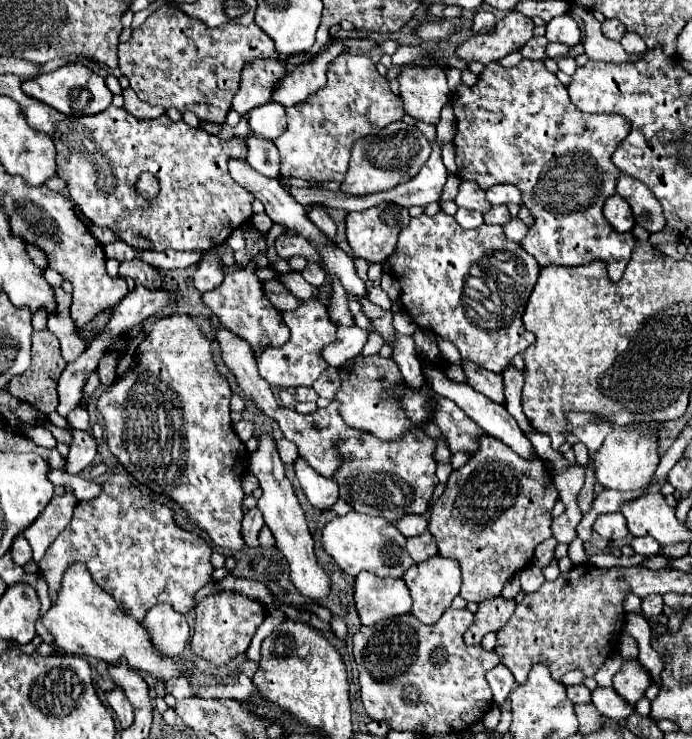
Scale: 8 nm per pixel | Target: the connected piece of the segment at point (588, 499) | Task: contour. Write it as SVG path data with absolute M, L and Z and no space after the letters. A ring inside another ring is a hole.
M587 463L587 465L585 466L585 470L586 479L584 487L582 487L577 498L577 503L582 514L585 514L586 512L589 511L592 502L595 498L595 493L593 489L596 483L596 478L595 475L592 475L592 465L590 465L590 463Z

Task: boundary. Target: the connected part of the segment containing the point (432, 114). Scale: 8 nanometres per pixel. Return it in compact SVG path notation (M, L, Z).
M408 63L398 75L398 83L404 111L414 119L436 125L440 109L450 101L450 87L444 67L438 63L428 67Z

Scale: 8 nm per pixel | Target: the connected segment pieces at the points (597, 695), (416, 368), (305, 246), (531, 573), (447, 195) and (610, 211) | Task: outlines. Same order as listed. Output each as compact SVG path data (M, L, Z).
M596 687L592 691L592 705L604 715L610 717L614 721L622 721L626 719L634 709L628 707L616 693L612 687Z
M396 335L396 341L390 343L390 347L394 351L392 357L404 375L404 381L408 381L408 385L416 385L416 389L420 389L420 385L424 385L424 375L420 369L420 359L414 349L414 339L406 337L406 335Z
M280 235L276 239L276 251L282 259L288 259L292 255L304 255L306 259L318 261L318 253L314 253L314 247L298 235Z
M530 565L528 569L524 569L524 571L520 573L520 583L522 583L522 589L524 589L526 593L538 591L544 581L546 581L546 579L544 579L542 571L540 571L536 565Z
M456 175L448 177L448 181L444 185L444 191L442 191L442 201L454 201L454 197L458 193L458 185L460 185L460 179Z
M612 195L606 203L604 203L604 217L608 219L608 223L616 229L616 231L632 231L634 221L632 221L632 209L630 205L620 199L618 195Z

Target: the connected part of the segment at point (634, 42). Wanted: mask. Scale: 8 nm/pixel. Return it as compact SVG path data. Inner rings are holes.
M626 33L622 37L622 47L626 53L644 53L646 51L646 43L638 33Z

